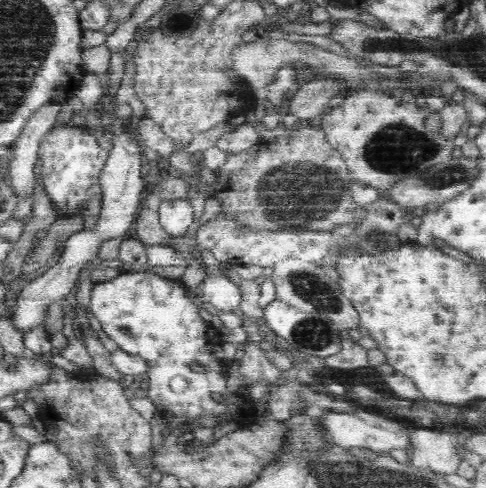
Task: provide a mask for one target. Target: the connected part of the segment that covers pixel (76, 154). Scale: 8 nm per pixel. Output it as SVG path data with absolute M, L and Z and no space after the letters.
M60 126L60 128L54 128L49 130L42 138L38 149L38 156L40 156L40 162L42 162L42 168L40 172L40 182L46 190L46 194L50 196L52 200L51 204L58 215L77 215L78 212L82 212L86 208L86 200L88 198L100 198L102 196L102 186L100 183L100 174L104 170L106 159L109 152L106 149L100 147L97 141L98 138L90 136L86 130L80 130L80 128L66 128L66 126Z

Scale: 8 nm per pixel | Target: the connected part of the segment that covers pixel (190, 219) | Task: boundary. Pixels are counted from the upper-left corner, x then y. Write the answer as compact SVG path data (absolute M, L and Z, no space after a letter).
M188 198L164 199L159 206L159 221L174 238L182 237L194 222L194 209Z

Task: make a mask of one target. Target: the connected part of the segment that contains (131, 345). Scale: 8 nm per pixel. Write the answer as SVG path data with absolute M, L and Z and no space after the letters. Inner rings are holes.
M122 271L120 275L115 278L112 278L109 281L104 281L101 283L95 283L92 289L90 306L89 310L93 313L93 315L98 318L100 324L102 325L102 330L106 332L106 334L114 340L119 346L120 349L132 354L138 355L144 359L144 362L148 363L148 390L147 397L154 403L156 406L156 410L159 412L170 412L172 415L176 416L178 419L183 420L194 420L196 422L201 421L204 418L212 418L216 415L225 416L225 418L232 418L235 422L240 424L242 427L247 427L251 422L254 422L254 419L258 417L258 415L254 414L253 404L245 396L241 396L241 392L235 392L233 394L228 394L228 390L226 387L227 384L227 368L229 363L221 362L221 360L217 360L214 356L213 348L216 344L222 344L223 340L221 339L221 335L218 337L218 330L211 327L211 325L206 322L202 317L200 317L200 312L198 311L198 306L194 304L192 298L189 293L186 292L186 288L184 285L180 283L179 280L167 279L166 277L162 277L157 275L156 273L152 273L152 271L144 271L144 272L130 272L130 271ZM201 365L206 369L206 371L196 372L192 370L194 366ZM215 394L224 395L226 399L223 402L216 402Z

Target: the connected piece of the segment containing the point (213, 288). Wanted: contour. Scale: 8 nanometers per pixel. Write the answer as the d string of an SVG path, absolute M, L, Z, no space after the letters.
M206 275L199 287L204 300L208 300L220 312L233 312L240 306L240 288L227 277Z

